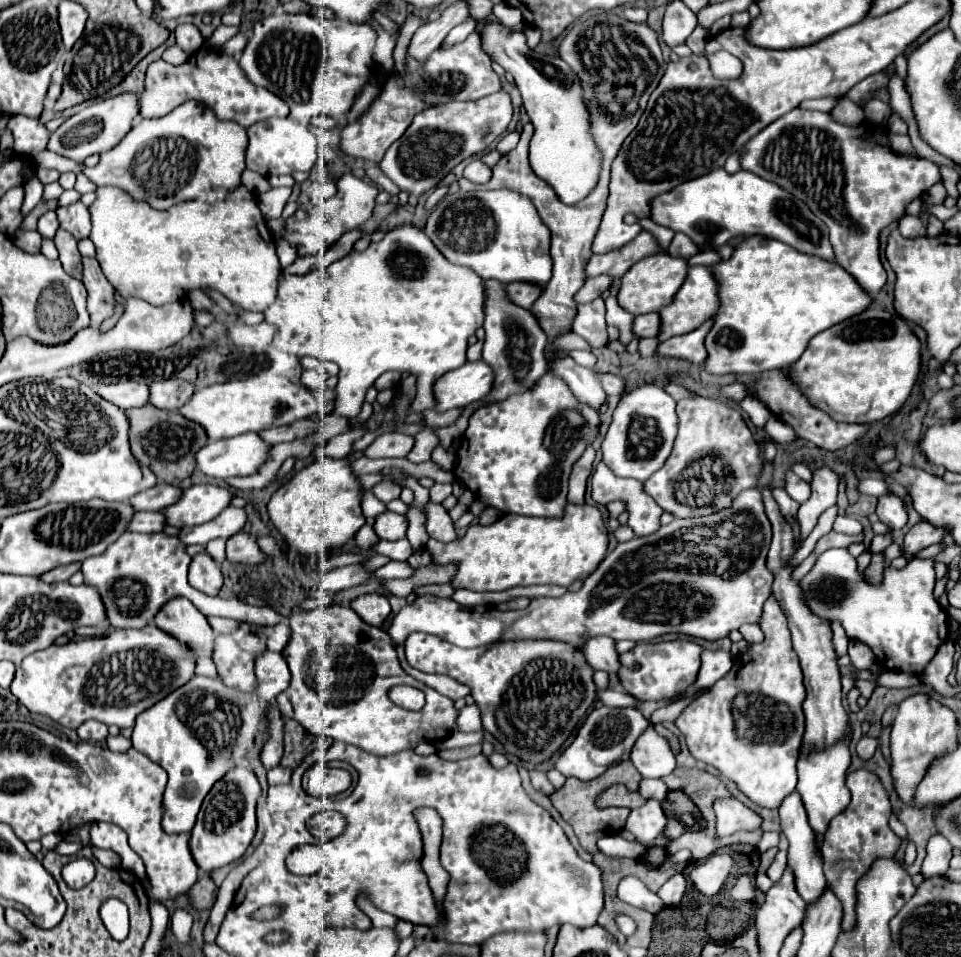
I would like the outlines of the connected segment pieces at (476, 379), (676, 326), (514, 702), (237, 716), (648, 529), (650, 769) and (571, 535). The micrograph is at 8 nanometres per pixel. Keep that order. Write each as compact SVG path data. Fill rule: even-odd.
M477 360L477 362L465 362L461 368L455 368L441 376L435 382L435 400L437 400L437 410L445 412L449 408L463 408L475 400L485 398L491 392L493 386L493 370L487 366L487 362Z
M693 266L687 274L685 284L673 298L673 302L661 310L663 330L659 332L657 338L663 342L671 336L687 334L687 332L695 330L697 326L701 326L705 320L709 320L717 312L717 308L719 308L719 282L713 274L713 268L711 266Z
M415 632L405 640L405 656L409 666L429 672L429 674L447 674L461 684L471 688L471 696L481 710L483 730L491 732L505 748L507 754L515 754L519 760L533 766L547 762L573 730L583 724L591 706L597 700L597 688L593 684L593 668L587 664L583 654L565 642L555 640L521 640L521 642L495 642L483 648L459 650L456 646L429 634Z
M263 652L263 654L259 656L259 658L255 658L255 676L257 676L257 686L255 686L255 690L253 690L253 694L243 694L241 690L231 690L229 686L225 686L225 684L223 684L223 680L221 680L219 676L217 676L217 678L207 678L207 676L193 676L193 678L191 678L191 682L187 682L185 686L181 686L179 690L175 690L173 694L169 694L167 698L163 698L163 702L157 702L155 706L151 706L151 708L147 708L147 712L143 712L143 714L139 714L139 718L137 718L137 722L135 722L135 728L133 728L133 736L131 736L131 742L133 742L133 748L135 748L135 750L139 750L141 754L145 754L147 758L151 758L151 760L153 760L155 764L159 764L159 766L161 766L161 768L163 768L163 770L165 770L165 772L169 774L169 782L167 782L167 790L165 790L165 798L163 798L163 804L165 804L165 816L163 816L163 830L165 830L167 834L183 834L183 832L191 832L191 828L195 826L195 818L197 818L197 812L199 812L199 808L201 808L201 802L203 802L203 798L207 796L207 792L211 790L211 786L213 786L213 784L215 784L215 782L217 782L219 778L223 778L223 774L227 774L227 770L231 770L233 766L237 766L237 764L241 764L241 762L245 762L245 756L247 756L247 752L249 752L249 748L253 746L253 740L255 740L255 732L257 732L257 724L259 724L259 722L262 721L263 713L265 712L266 706L269 704L270 700L273 700L275 696L279 694L279 692L283 692L283 690L285 690L285 688L289 686L289 680L291 680L291 674L289 674L289 668L287 668L287 662L285 662L285 660L283 660L283 656L281 656L281 654L277 654L277 652ZM229 716L231 716L231 720L239 720L239 722L235 722L235 724L239 724L239 726L235 726L235 724L231 724L231 726L229 726L229 724L227 724L227 718L229 718ZM225 726L229 726L229 728L233 728L233 730L237 730L237 732L233 732L233 734L235 734L235 736L233 736L233 742L235 742L233 746L223 746L221 742L217 744L217 740L215 740L215 734L223 734L223 732L225 732ZM209 748L219 748L219 752L213 752L213 754L211 754L211 752L209 752Z
M603 462L597 464L591 478L591 496L597 504L609 504L609 500L623 500L629 512L629 526L637 536L649 536L659 530L661 506L643 490L643 482L615 476Z
M649 726L633 746L631 762L643 778L663 778L675 770L675 754L669 740Z
M567 504L563 518L535 518L535 516L519 516L519 514L503 514L497 522L489 526L473 524L467 528L465 536L457 536L451 542L429 540L425 550L431 554L433 564L457 564L457 572L451 580L451 586L467 588L475 592L501 592L513 586L531 586L531 584L557 584L569 586L577 578L585 578L591 574L599 562L607 554L607 528L601 520L601 512L593 506L575 506Z

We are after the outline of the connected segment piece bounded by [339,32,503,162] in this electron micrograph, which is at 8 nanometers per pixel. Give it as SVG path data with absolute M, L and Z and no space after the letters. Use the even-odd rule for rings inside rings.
M477 32L467 36L463 42L453 46L441 46L427 58L427 62L417 62L407 54L405 70L399 76L387 78L381 94L371 102L371 106L351 124L341 130L341 150L353 158L367 158L381 162L387 148L403 136L415 114L427 106L447 104L453 100L479 100L483 96L495 94L503 88L501 78L491 68L491 58L481 48L481 38Z

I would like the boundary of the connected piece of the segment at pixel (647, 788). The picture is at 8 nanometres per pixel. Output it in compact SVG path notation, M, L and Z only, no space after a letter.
M643 780L639 786L639 794L643 798L653 798L653 800L665 800L669 788L661 780Z

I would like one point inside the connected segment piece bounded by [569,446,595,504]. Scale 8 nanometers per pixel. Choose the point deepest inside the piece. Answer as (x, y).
(582, 470)

